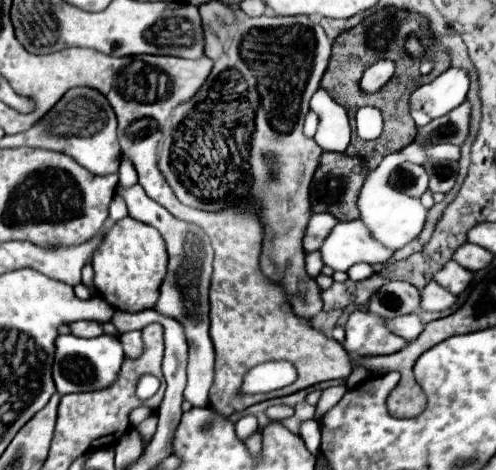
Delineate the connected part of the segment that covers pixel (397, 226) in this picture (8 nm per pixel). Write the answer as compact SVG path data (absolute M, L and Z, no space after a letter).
M415 139L409 146L389 154L383 158L383 162L379 164L377 170L373 170L365 184L363 184L363 190L361 190L361 196L359 196L359 212L361 212L361 220L365 220L365 226L373 232L373 236L377 240L381 240L381 244L385 244L387 248L393 248L393 250L399 250L403 248L405 244L409 244L411 240L415 240L425 222L427 222L427 214L429 210L421 204L421 198L413 198L413 196L405 196L405 192L393 188L390 182L390 176L393 171L397 170L404 162L411 162L415 164L423 164L425 160L430 158L437 159L439 161L455 162L460 158L460 147L451 144L450 142L438 142L436 144L420 145Z

